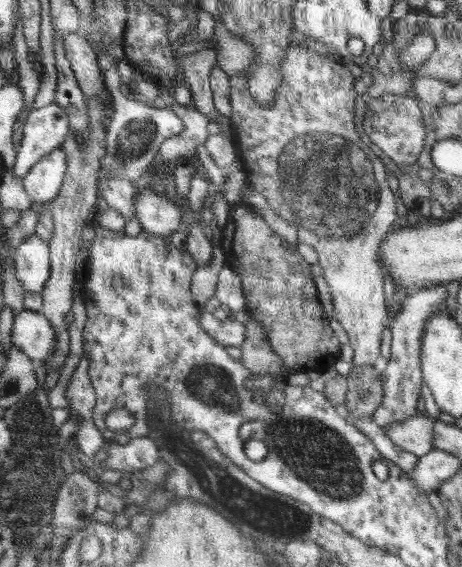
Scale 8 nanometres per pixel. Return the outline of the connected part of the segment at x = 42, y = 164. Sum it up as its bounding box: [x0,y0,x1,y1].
[22,146,66,202]

